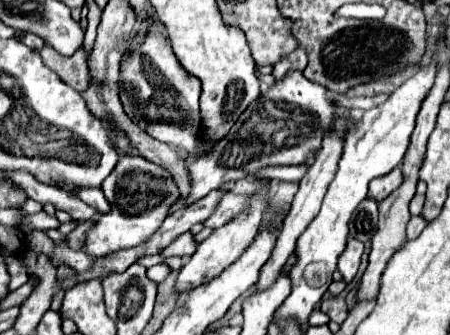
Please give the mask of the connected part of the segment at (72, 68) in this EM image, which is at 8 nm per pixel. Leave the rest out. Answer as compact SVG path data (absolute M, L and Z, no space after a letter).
M84 45L80 47L80 51L76 51L76 55L64 57L60 53L56 53L52 47L44 47L40 51L44 63L48 67L52 67L52 71L56 71L60 75L60 79L80 79L80 91L84 91L84 87L88 87L90 79L88 79L88 53L84 49Z

